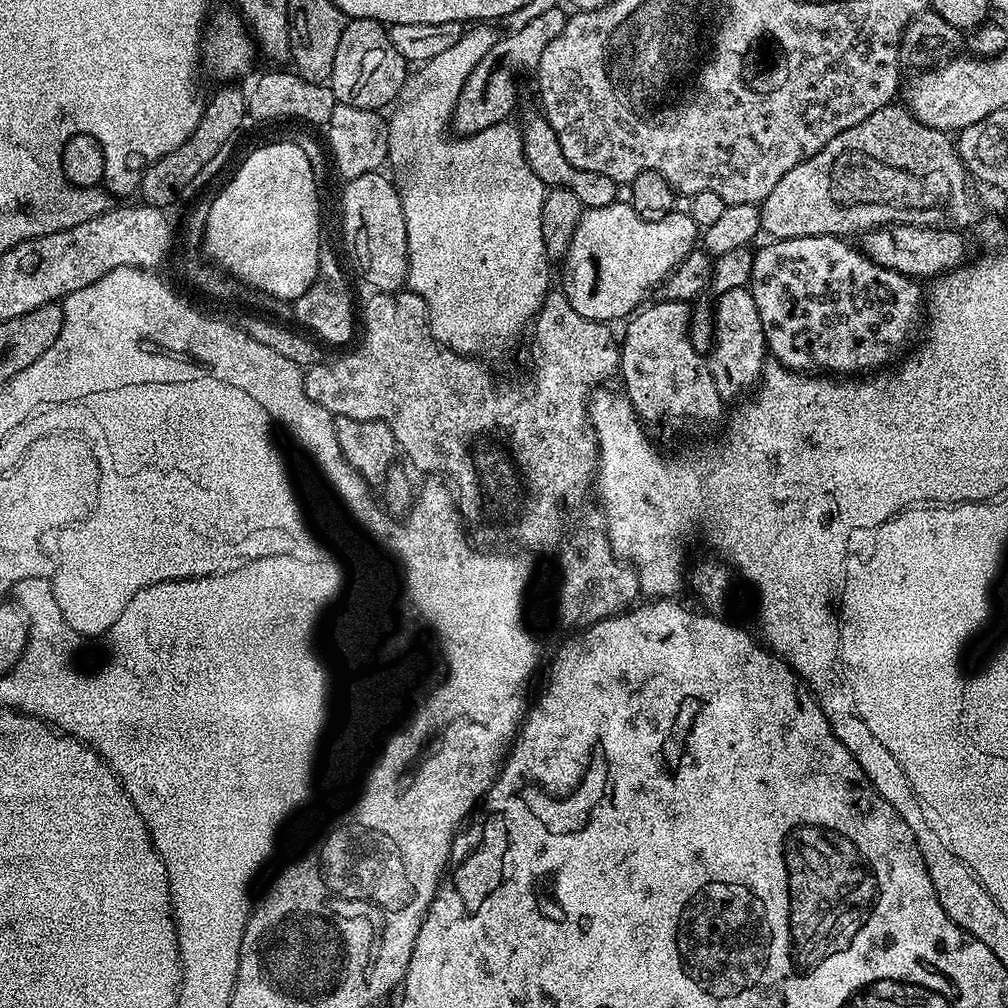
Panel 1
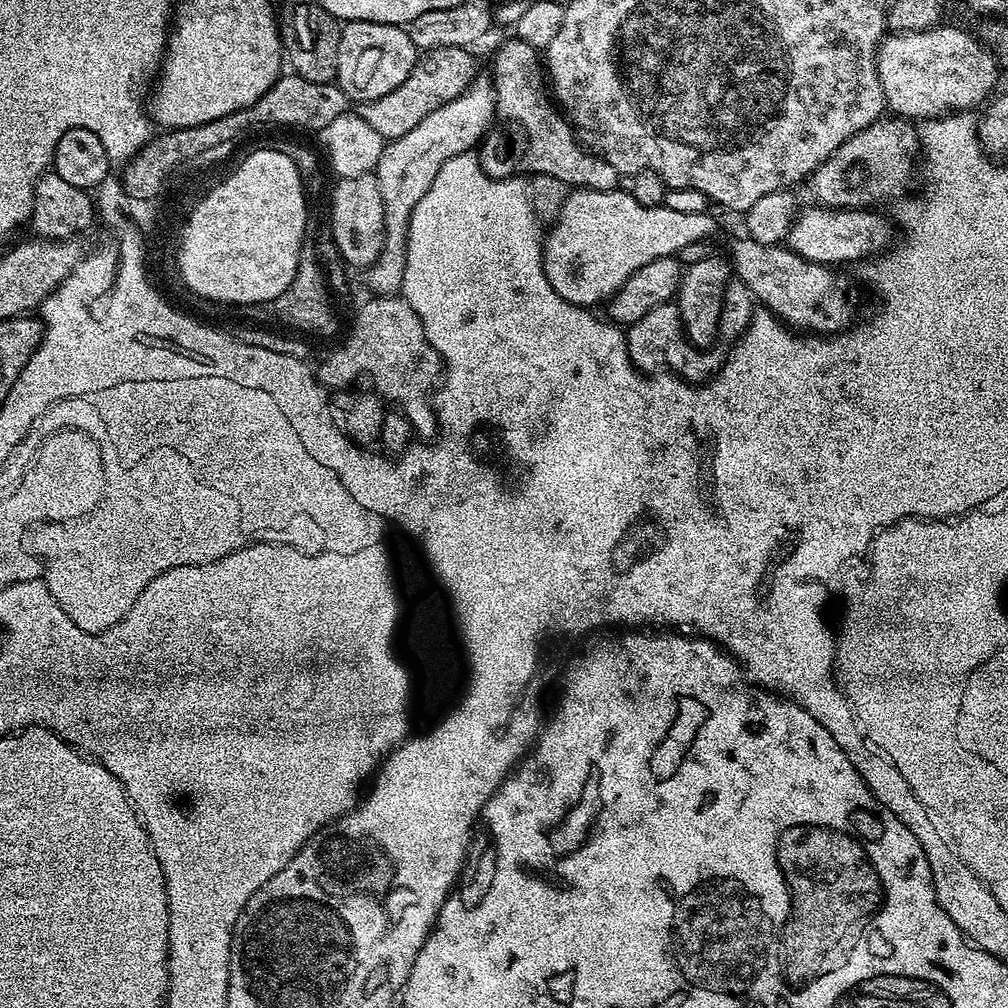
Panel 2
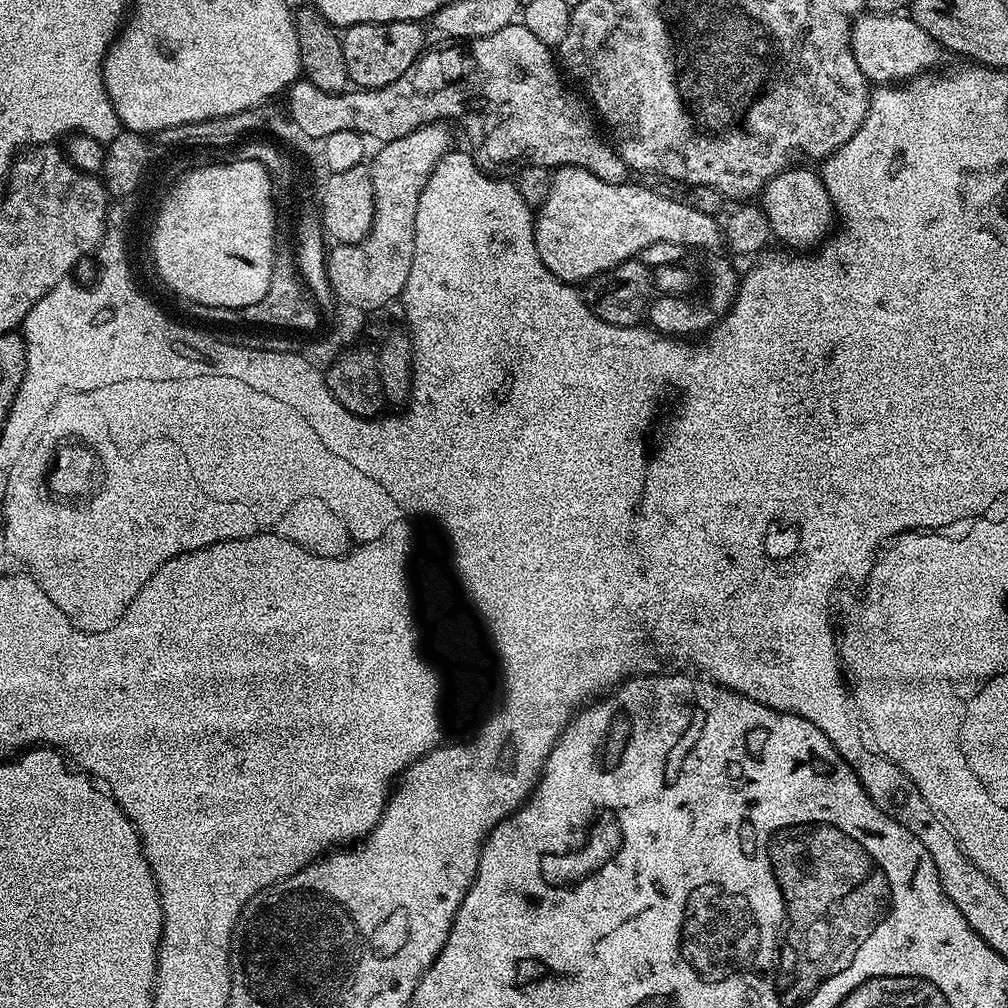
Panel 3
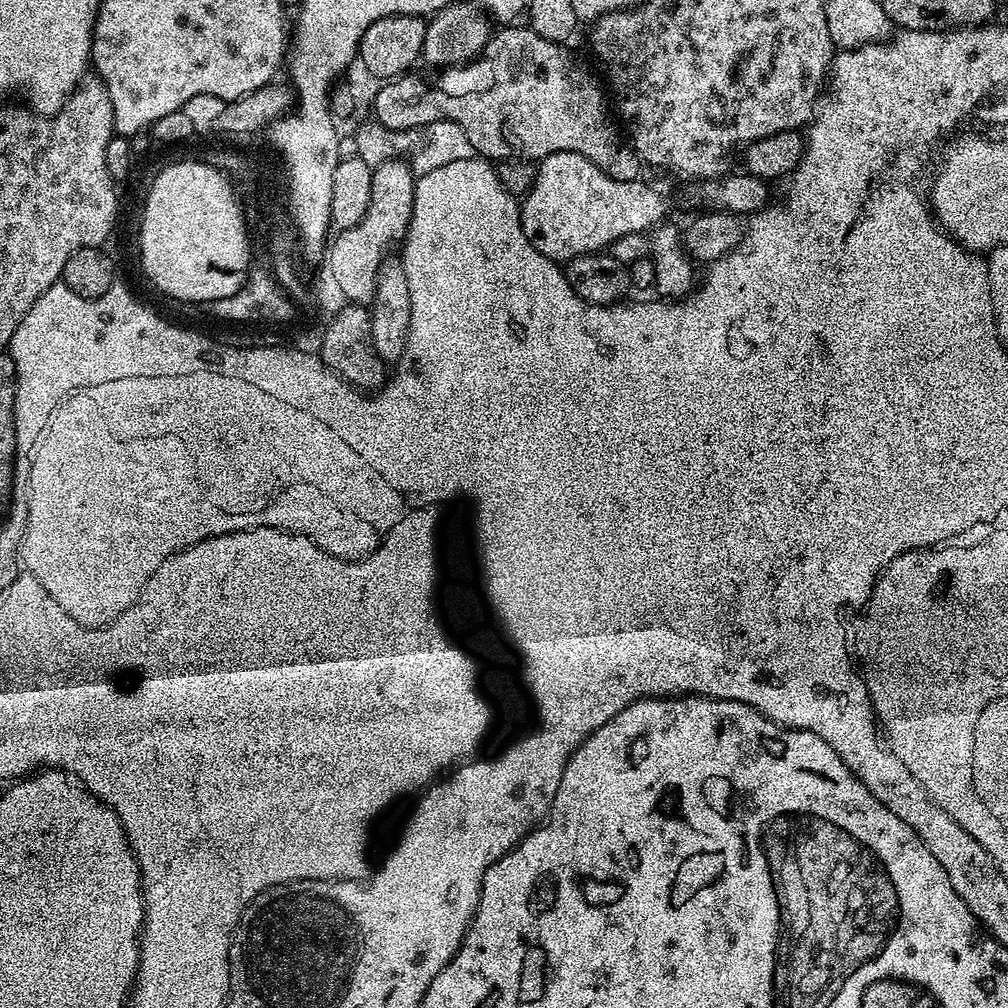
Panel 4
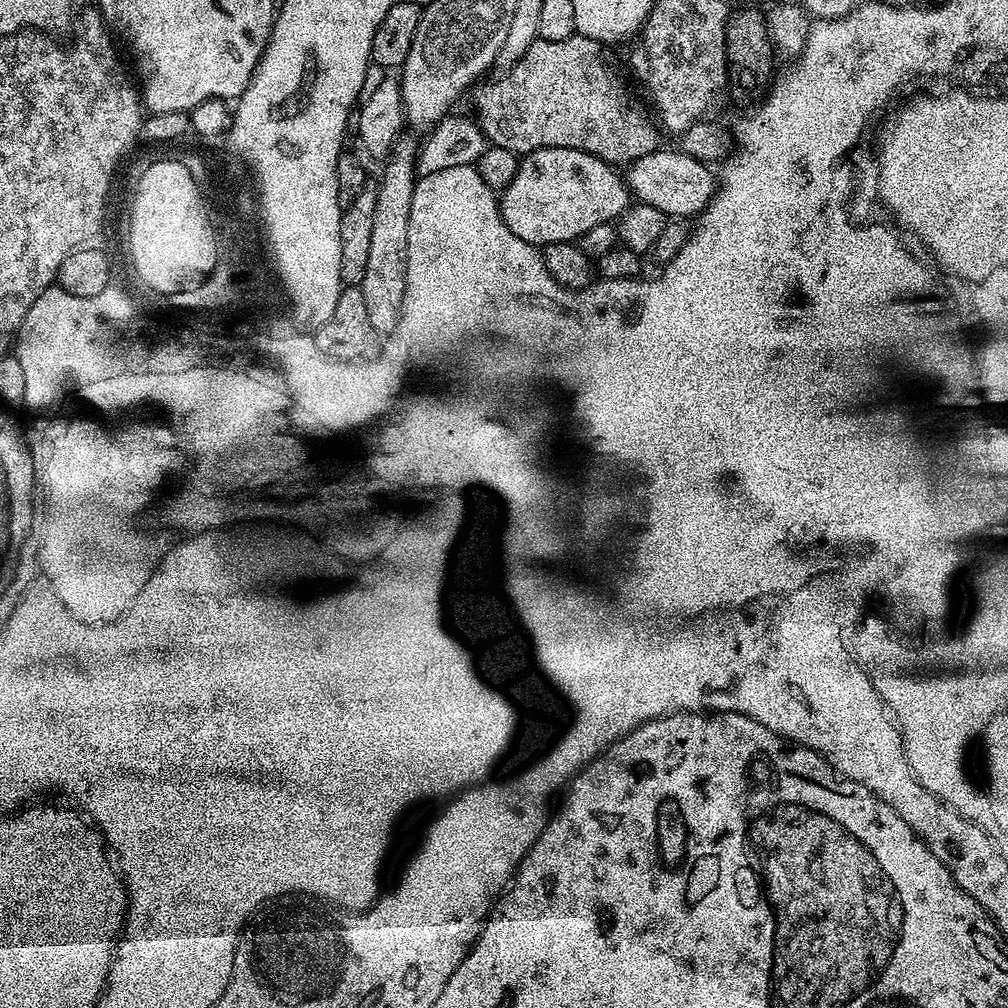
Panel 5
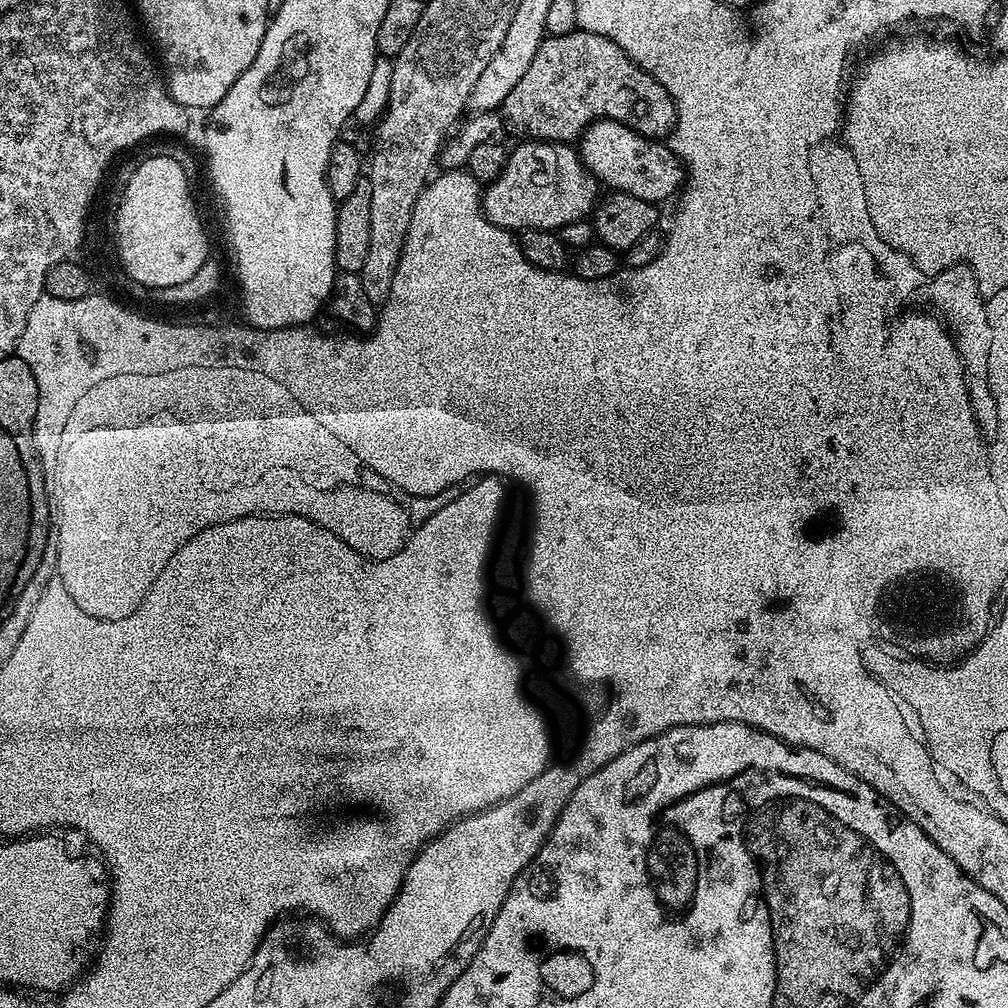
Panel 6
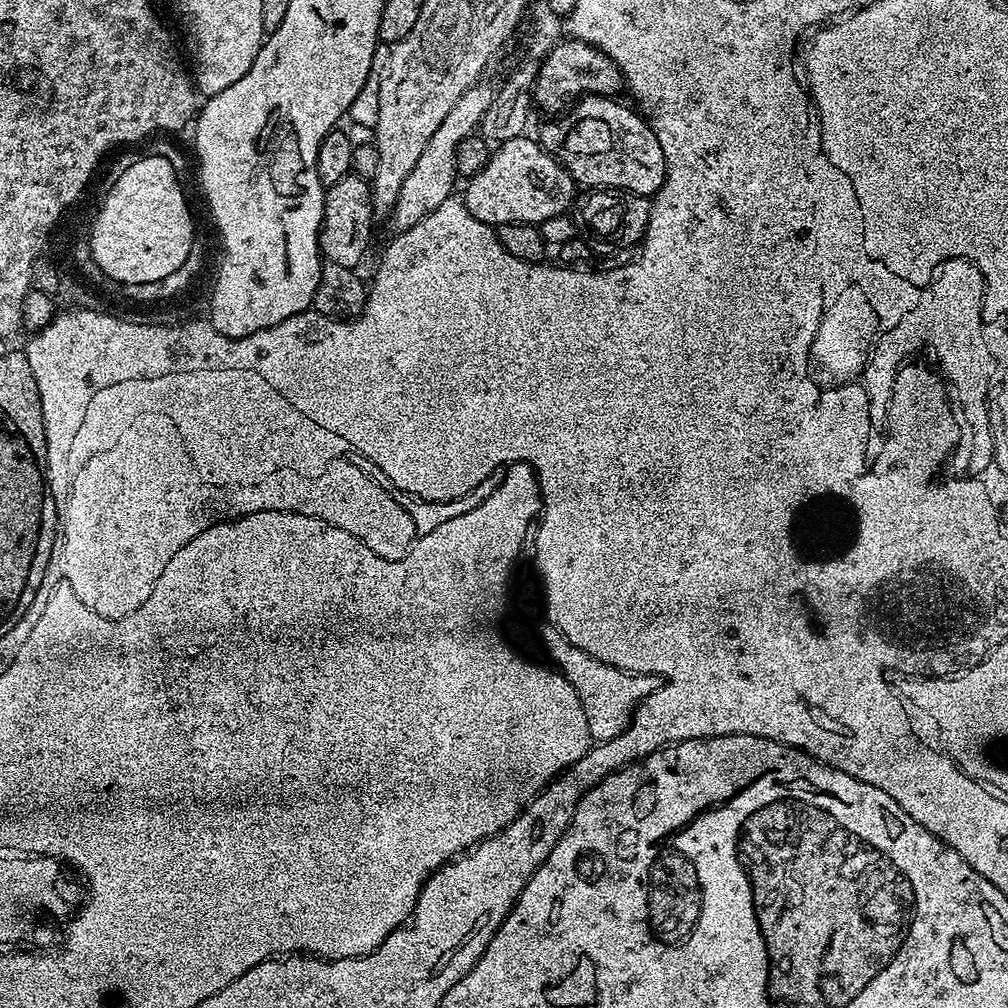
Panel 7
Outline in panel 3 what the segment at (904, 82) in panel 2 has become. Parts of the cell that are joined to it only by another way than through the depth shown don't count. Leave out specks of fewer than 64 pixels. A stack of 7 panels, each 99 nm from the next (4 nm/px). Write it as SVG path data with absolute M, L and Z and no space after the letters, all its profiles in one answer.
M861 14L852 21L852 53L854 62L858 62L869 82L876 86L892 86L935 69L932 67L939 62L942 49L922 26L912 21L911 15Z

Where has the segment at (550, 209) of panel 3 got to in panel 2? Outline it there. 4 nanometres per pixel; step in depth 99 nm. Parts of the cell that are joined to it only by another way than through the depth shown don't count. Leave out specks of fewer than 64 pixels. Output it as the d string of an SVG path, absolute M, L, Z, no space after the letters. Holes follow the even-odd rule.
M577 188L569 191L556 219L551 221L549 230L542 240L544 250L544 273L550 286L566 302L578 304L581 308L591 309L592 304L603 305L611 300L615 292L623 286L646 262L654 258L675 256L682 246L690 242L708 242L716 232L716 220L704 212L683 212L680 208L647 208L640 200L635 200L625 190L607 192ZM747 238L732 244L730 263L735 275L750 291L755 303L773 312L789 329L804 334L835 334L853 327L856 292L835 267L812 262L787 246L759 244ZM853 319L853 320L852 320Z

